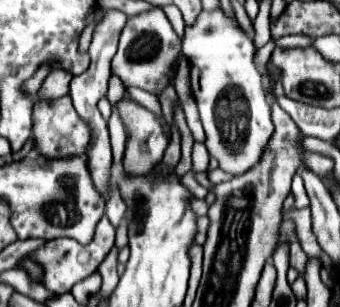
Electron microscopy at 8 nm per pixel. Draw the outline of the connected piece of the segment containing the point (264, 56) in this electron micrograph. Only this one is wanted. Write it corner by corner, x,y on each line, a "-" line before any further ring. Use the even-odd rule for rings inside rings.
270,40
266,45
264,45
256,52
254,62
262,74
266,72
265,65
269,62
274,47
276,47
274,42

